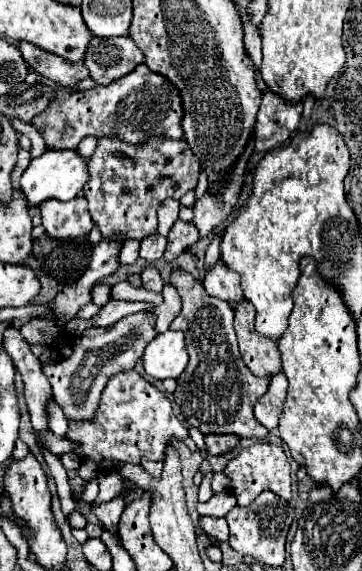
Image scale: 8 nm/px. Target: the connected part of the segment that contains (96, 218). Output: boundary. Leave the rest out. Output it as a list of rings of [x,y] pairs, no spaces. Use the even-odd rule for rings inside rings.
[[[98,139],[96,153],[88,159],[90,179],[84,185],[94,225],[104,239],[144,239],[158,229],[158,207],[166,199],[180,199],[198,183],[200,163],[188,151],[184,139],[152,139],[144,147],[132,147],[120,139]]]

